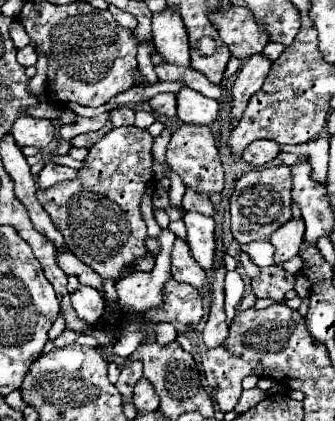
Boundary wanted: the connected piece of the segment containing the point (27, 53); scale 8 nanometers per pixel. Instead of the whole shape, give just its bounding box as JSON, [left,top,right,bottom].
[18,45,38,67]

